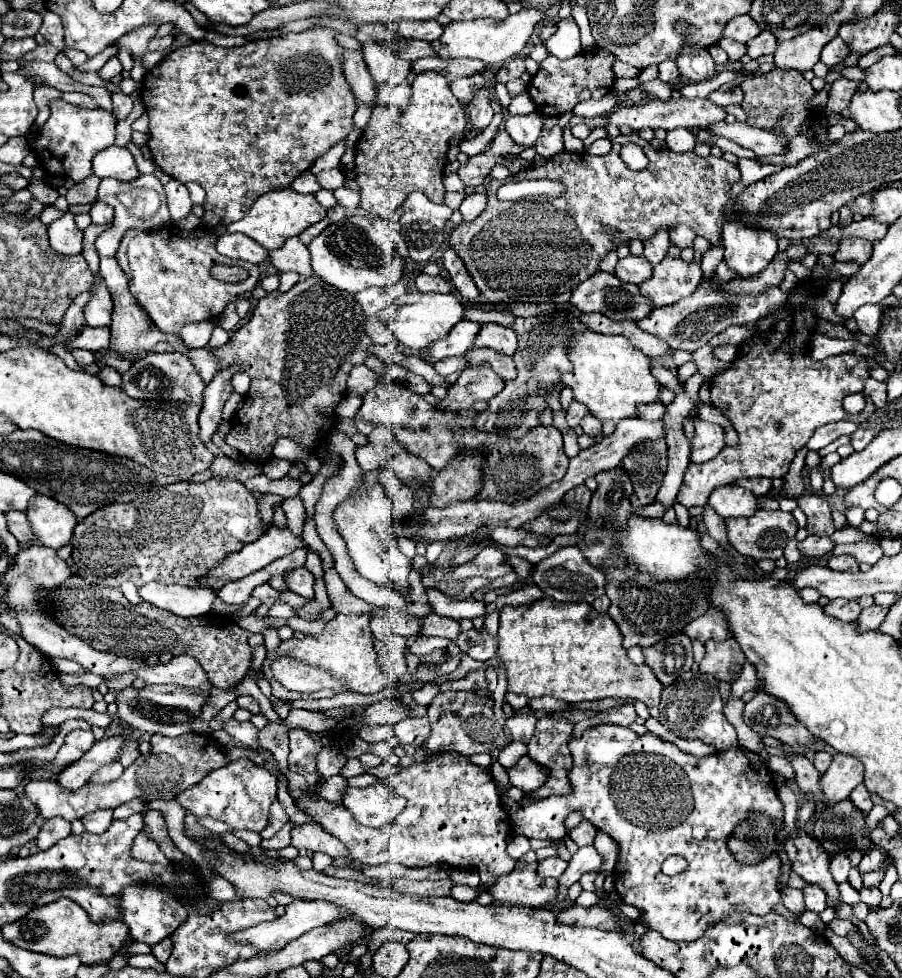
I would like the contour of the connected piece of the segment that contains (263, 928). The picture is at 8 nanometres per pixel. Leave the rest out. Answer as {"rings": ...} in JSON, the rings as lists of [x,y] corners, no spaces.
{"rings":[[[293,900],[285,914],[279,916],[277,920],[271,920],[271,922],[263,922],[263,924],[257,924],[253,928],[247,928],[243,932],[237,932],[235,936],[231,936],[231,940],[235,942],[243,942],[243,944],[253,944],[257,946],[261,952],[265,950],[277,950],[277,948],[283,948],[289,940],[295,940],[299,936],[303,936],[305,932],[317,928],[317,926],[325,926],[325,924],[331,924],[331,922],[339,922],[343,920],[343,912],[339,906],[335,904],[325,904],[325,900],[317,902],[317,900]]]}

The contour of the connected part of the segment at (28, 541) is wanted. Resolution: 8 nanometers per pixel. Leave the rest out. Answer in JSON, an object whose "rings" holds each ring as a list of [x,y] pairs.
{"rings":[[[11,510],[11,512],[5,514],[5,518],[7,518],[7,526],[9,526],[11,534],[13,534],[19,542],[23,542],[23,546],[31,546],[31,544],[37,542],[35,534],[31,532],[31,526],[29,526],[29,520],[27,520],[25,512]]]}

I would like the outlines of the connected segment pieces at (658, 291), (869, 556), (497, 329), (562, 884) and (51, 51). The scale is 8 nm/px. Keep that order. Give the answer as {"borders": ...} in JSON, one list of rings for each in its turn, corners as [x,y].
{"borders":[[[[667,256],[653,268],[651,280],[639,284],[643,296],[651,296],[653,308],[675,304],[681,298],[691,296],[699,286],[703,272],[699,264],[685,264],[681,258]]],[[[855,542],[855,544],[837,544],[833,548],[833,554],[851,554],[857,562],[875,564],[883,556],[883,550],[879,544],[873,542]]],[[[481,324],[481,332],[475,336],[477,348],[493,348],[499,354],[511,356],[517,348],[517,336],[513,328],[501,324]]],[[[589,845],[585,846],[585,848],[579,848],[579,850],[573,854],[567,870],[561,874],[561,878],[559,878],[559,896],[557,896],[551,904],[563,902],[565,896],[567,896],[567,888],[569,888],[573,882],[577,882],[583,874],[587,874],[587,872],[601,874],[601,872],[599,872],[599,866],[601,866],[601,864],[603,864],[603,856],[595,850],[595,846]]],[[[43,44],[43,46],[37,46],[33,52],[27,52],[27,56],[23,56],[21,62],[27,62],[27,60],[33,60],[33,58],[39,58],[39,60],[45,60],[45,62],[53,62],[55,56],[59,54],[59,50],[53,46],[53,44]]]]}

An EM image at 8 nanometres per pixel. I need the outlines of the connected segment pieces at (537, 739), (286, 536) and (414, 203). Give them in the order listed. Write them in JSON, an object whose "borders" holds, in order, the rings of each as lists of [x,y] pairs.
{"borders":[[[[541,718],[539,722],[537,722],[537,730],[535,730],[535,736],[529,740],[529,744],[527,744],[527,756],[531,756],[531,760],[535,760],[537,764],[541,764],[547,772],[549,772],[549,778],[547,778],[547,782],[541,786],[541,788],[537,788],[537,790],[533,790],[529,796],[525,796],[519,804],[521,806],[527,806],[527,804],[533,804],[535,800],[543,800],[543,798],[547,798],[547,796],[565,796],[567,792],[571,792],[571,782],[567,780],[567,776],[569,776],[569,770],[571,770],[571,752],[569,752],[569,748],[567,748],[567,740],[569,740],[569,736],[571,736],[571,730],[573,730],[573,724],[569,724],[569,722],[563,722],[563,720],[549,720],[549,718]]],[[[269,524],[267,532],[259,540],[243,546],[233,556],[227,556],[223,564],[209,574],[207,584],[213,590],[219,590],[225,582],[233,582],[237,578],[245,578],[251,572],[263,570],[273,560],[291,554],[293,550],[303,546],[303,538],[295,536],[287,526]]],[[[411,192],[411,196],[407,196],[399,224],[411,260],[427,262],[437,252],[445,242],[445,220],[451,214],[453,210],[449,206],[427,200],[423,192]]]]}

